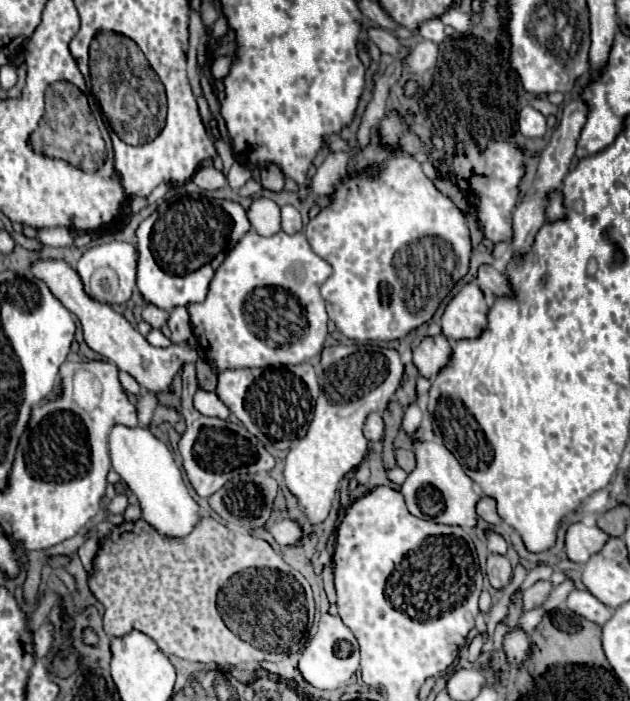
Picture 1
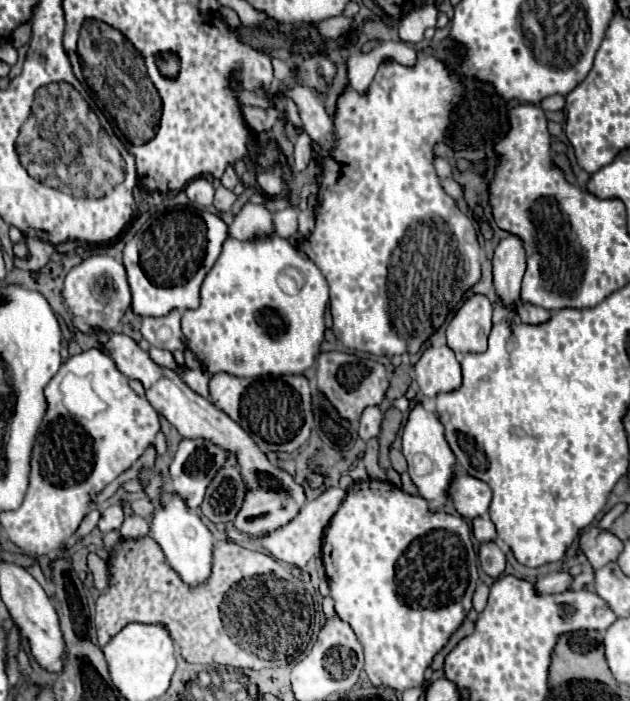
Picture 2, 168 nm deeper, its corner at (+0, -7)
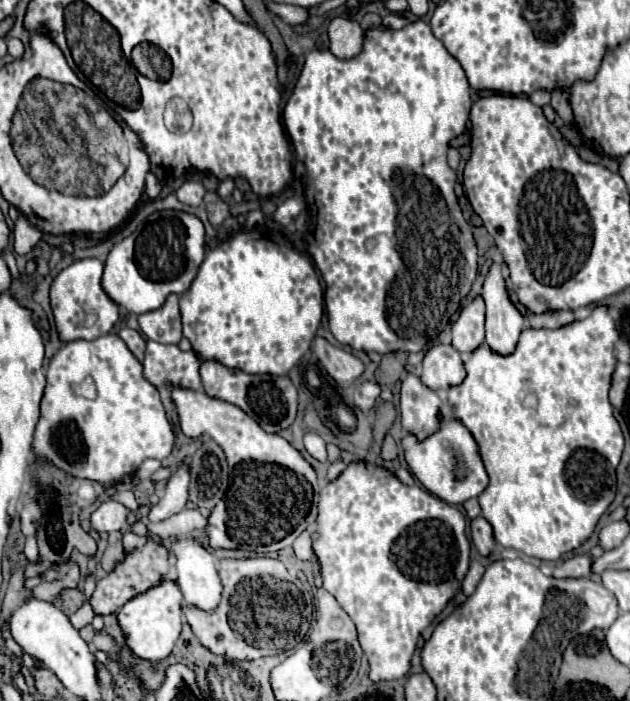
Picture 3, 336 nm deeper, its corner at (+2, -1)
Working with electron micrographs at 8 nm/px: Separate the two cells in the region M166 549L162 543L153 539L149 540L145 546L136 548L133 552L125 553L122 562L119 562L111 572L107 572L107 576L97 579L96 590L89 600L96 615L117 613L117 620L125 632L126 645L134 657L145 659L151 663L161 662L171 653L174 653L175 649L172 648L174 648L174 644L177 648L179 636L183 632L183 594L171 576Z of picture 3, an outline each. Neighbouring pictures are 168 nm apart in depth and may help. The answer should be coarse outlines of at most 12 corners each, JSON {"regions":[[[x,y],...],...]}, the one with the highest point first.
{"regions":[[[153,539],[125,553],[97,579],[96,615],[118,613],[130,598],[171,576]],[[172,576],[117,613],[134,657],[161,662],[183,632]]]}

